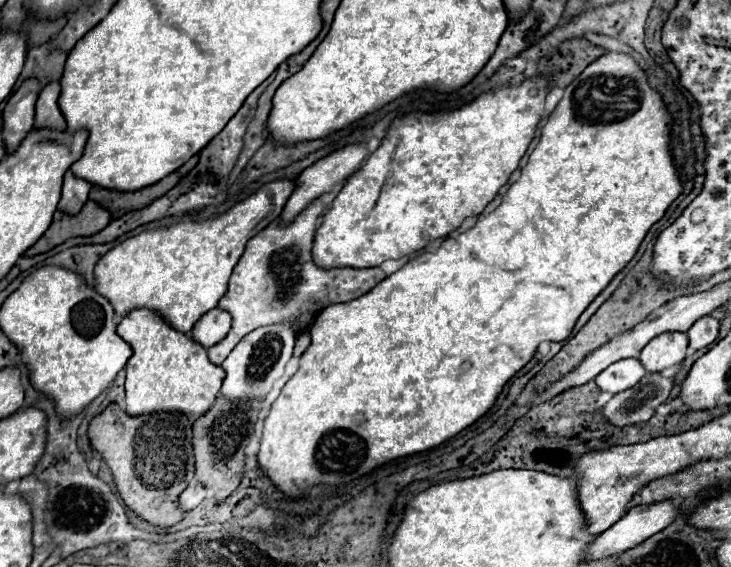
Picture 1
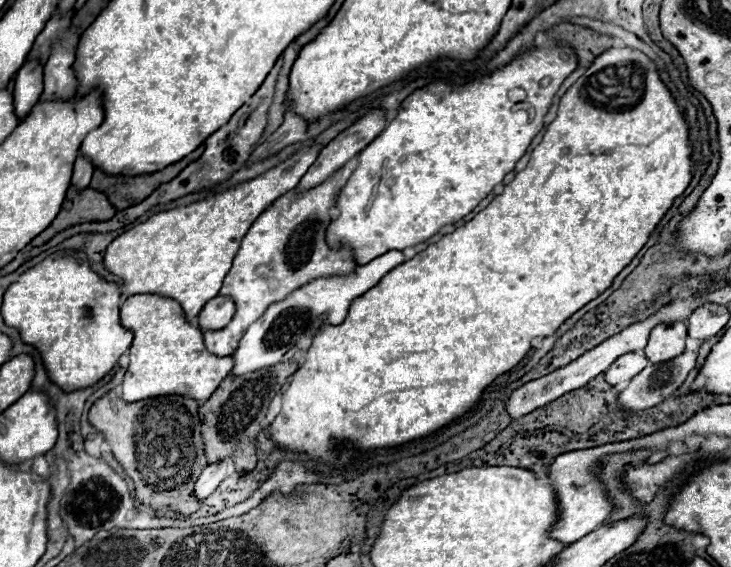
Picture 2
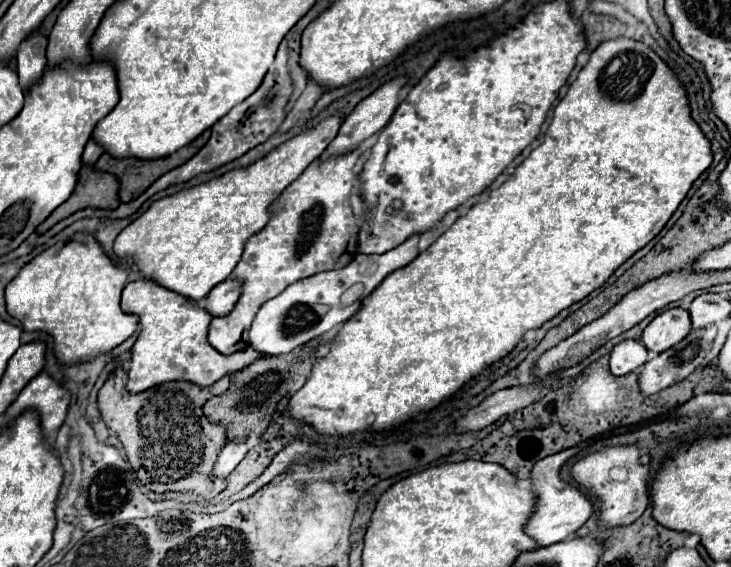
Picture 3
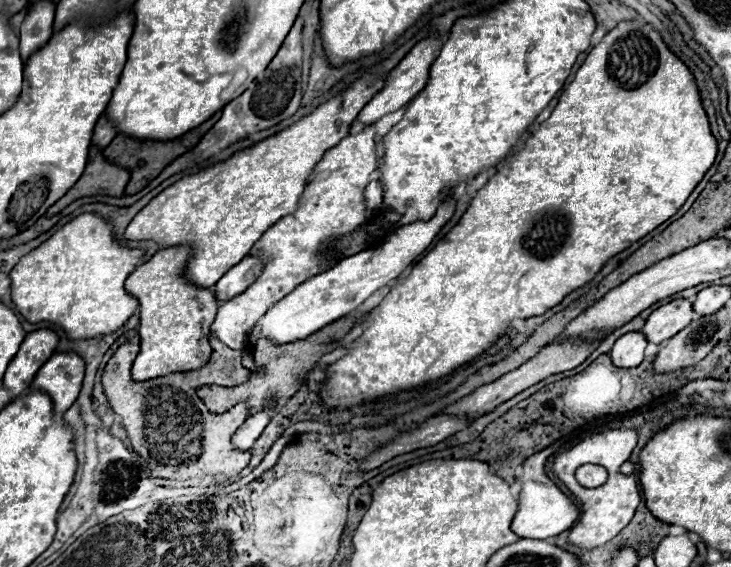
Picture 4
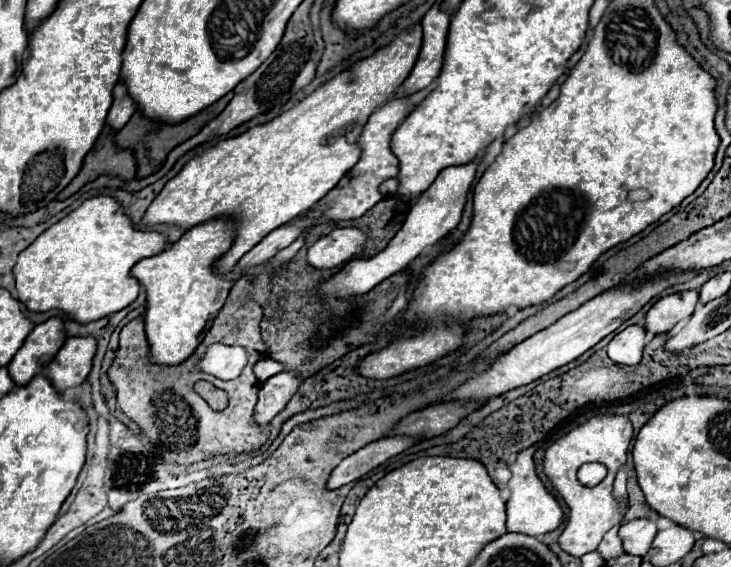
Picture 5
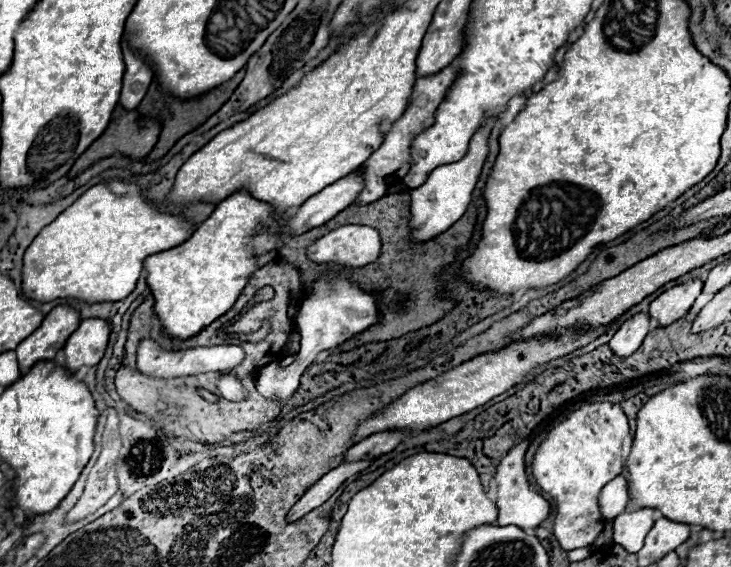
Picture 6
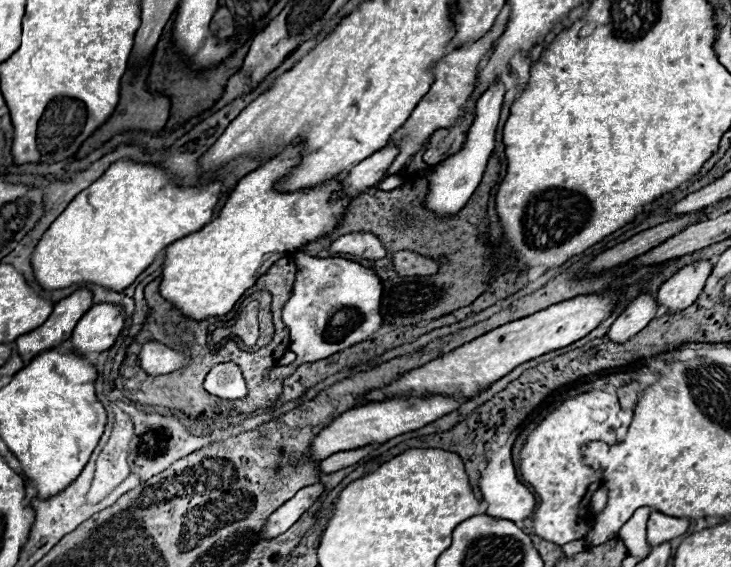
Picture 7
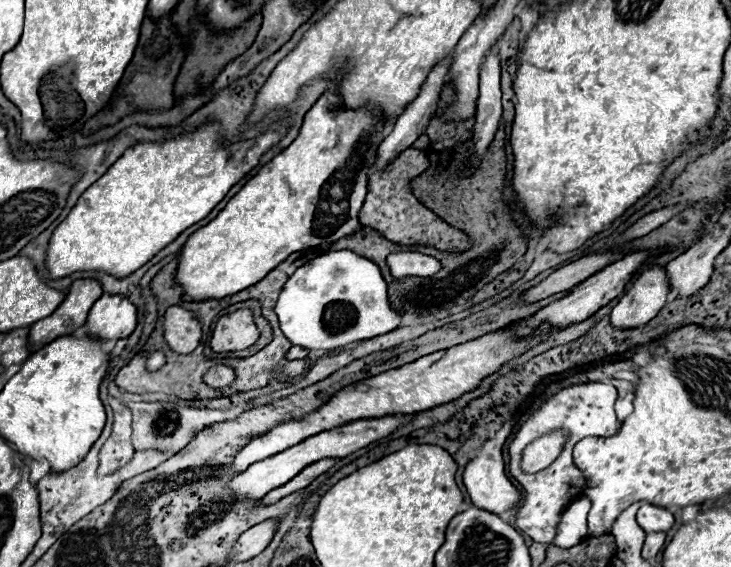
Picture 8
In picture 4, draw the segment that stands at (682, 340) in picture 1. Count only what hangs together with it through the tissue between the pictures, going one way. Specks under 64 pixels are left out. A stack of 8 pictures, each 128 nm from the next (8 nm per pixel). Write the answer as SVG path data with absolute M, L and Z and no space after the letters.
M672 300L668 304L656 308L648 316L642 332L646 334L646 338L650 342L660 344L662 340L668 340L674 334L678 334L692 320L694 320L692 302L690 300Z

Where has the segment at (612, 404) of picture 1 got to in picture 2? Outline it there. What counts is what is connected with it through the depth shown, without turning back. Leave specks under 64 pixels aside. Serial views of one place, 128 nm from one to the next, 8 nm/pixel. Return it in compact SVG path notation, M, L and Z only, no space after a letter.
M684 350L684 354L668 362L648 362L648 366L630 380L628 388L620 392L620 406L626 410L646 410L656 406L678 386L682 386L688 372L696 366L696 360L698 350Z

